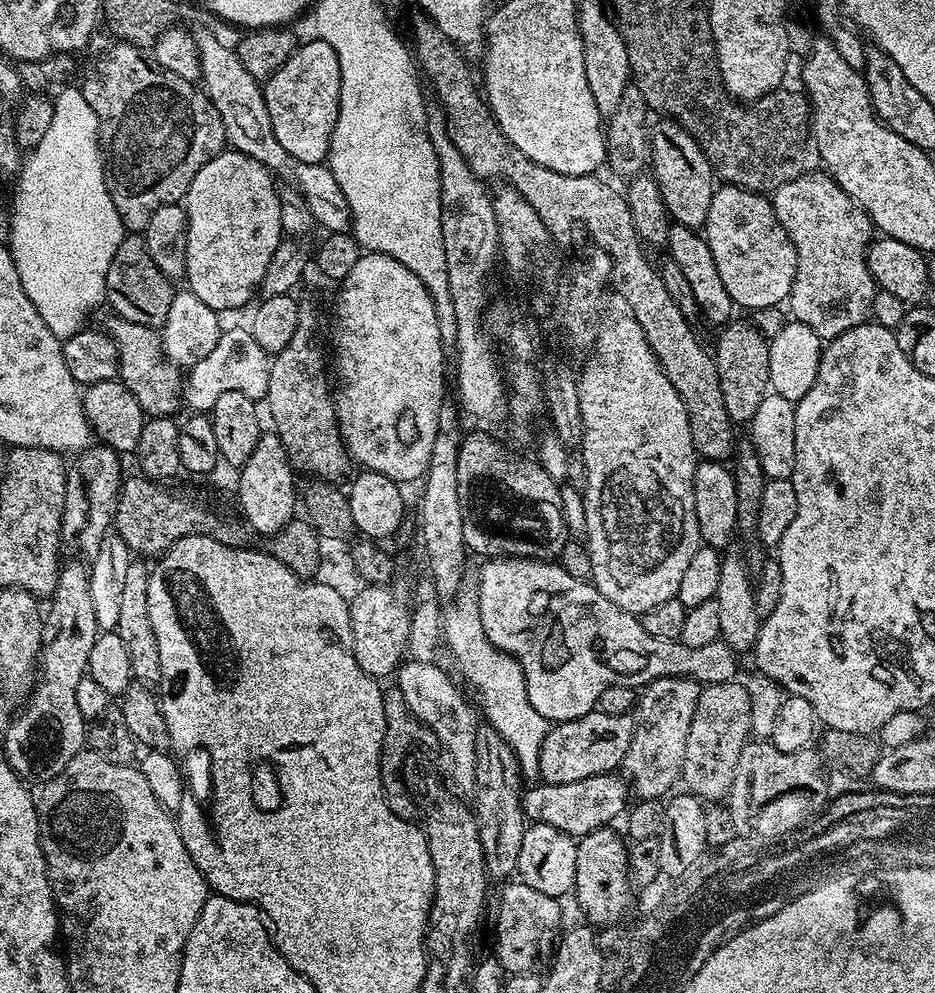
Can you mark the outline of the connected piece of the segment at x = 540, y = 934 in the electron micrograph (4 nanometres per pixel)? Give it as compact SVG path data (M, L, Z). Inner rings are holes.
M519 882L505 883L496 904L496 952L494 958L508 976L522 976L537 971L540 951L560 924L561 901L550 894L541 894L534 886Z

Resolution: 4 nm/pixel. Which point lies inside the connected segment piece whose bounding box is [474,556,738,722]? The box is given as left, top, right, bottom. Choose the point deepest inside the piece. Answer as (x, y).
(572, 643)

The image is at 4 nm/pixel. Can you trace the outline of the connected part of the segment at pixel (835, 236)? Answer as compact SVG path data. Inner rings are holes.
M820 170L805 171L803 176L786 182L786 186L778 186L770 199L774 214L796 251L796 277L786 301L791 319L795 323L810 326L810 330L814 330L814 334L818 334L824 342L846 334L846 330L854 326L869 323L872 303L878 291L876 279L868 269L868 250L874 239L872 219L852 201L842 186L838 186L838 182L834 182L832 176Z

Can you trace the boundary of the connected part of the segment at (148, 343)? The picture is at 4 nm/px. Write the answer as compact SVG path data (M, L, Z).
M115 314L109 317L102 328L118 346L119 380L134 398L138 398L138 406L142 406L145 417L175 417L176 411L182 408L182 372L165 354L160 332L150 326L138 326L138 322L130 322Z

